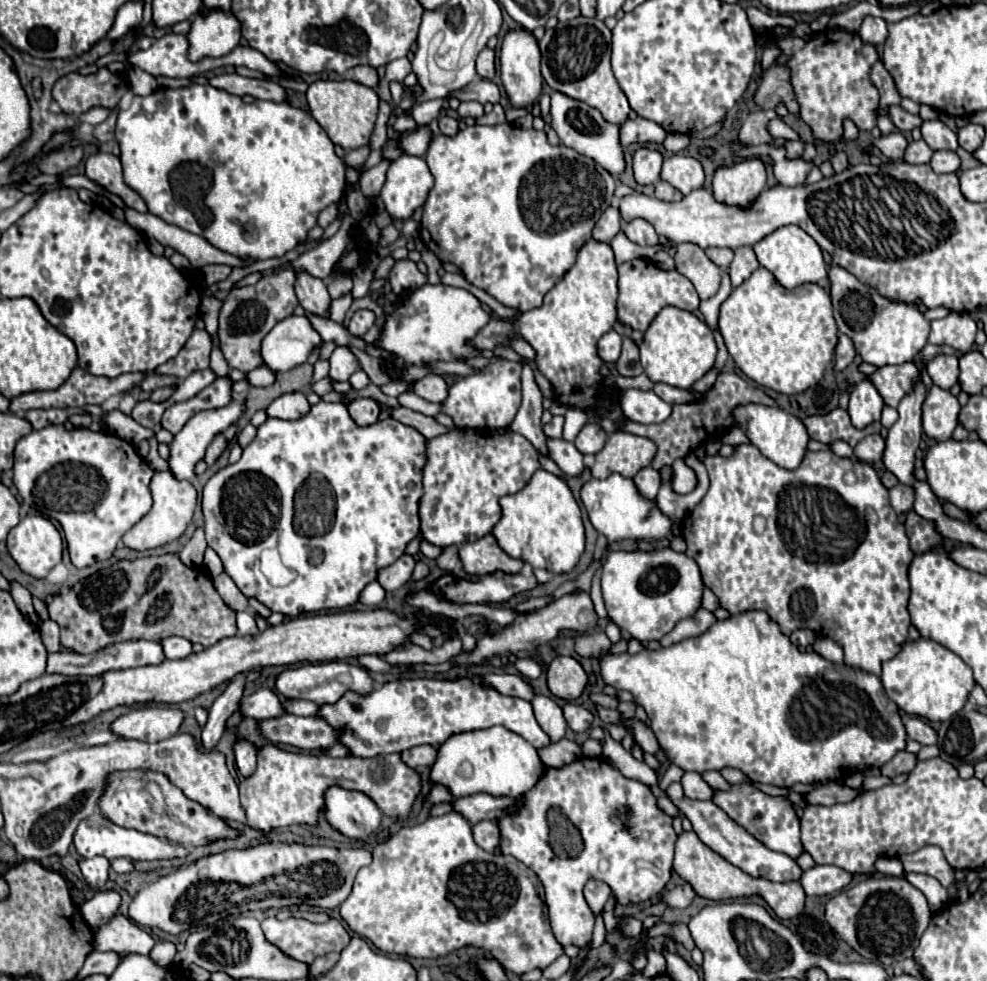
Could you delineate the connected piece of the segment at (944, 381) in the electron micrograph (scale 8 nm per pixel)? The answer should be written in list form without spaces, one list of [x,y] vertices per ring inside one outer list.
[[[937,355],[929,361],[927,373],[935,385],[939,385],[941,389],[949,389],[957,383],[959,359],[955,355]]]

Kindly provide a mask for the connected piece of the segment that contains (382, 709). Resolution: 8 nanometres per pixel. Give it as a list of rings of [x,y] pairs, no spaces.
[[[481,675],[455,679],[395,679],[369,693],[345,693],[337,705],[319,705],[317,717],[327,721],[337,733],[339,743],[351,757],[375,757],[381,753],[401,753],[417,745],[441,745],[453,733],[503,725],[521,735],[533,747],[549,745],[549,735],[539,727],[529,701],[509,697],[483,683]]]

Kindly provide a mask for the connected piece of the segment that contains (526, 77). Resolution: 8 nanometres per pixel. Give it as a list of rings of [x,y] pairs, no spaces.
[[[513,29],[505,35],[503,45],[501,45],[501,53],[499,53],[499,65],[501,65],[501,81],[503,81],[503,87],[505,87],[513,107],[529,107],[539,99],[541,87],[543,87],[539,61],[541,61],[539,45],[537,45],[537,39],[531,31]]]

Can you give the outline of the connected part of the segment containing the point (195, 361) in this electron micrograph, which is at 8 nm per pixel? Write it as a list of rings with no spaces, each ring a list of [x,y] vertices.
[[[195,329],[193,335],[189,337],[187,345],[181,349],[181,353],[177,357],[173,357],[171,361],[167,361],[165,365],[157,367],[155,373],[185,379],[193,371],[209,367],[209,353],[211,353],[211,337],[207,335],[207,331]]]

